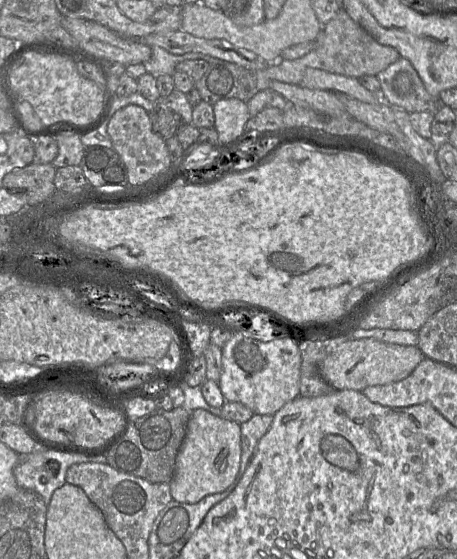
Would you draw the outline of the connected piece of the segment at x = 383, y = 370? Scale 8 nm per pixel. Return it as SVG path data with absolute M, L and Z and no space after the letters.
M371 338L348 339L319 365L322 378L336 390L363 391L368 386L395 383L408 377L424 358L418 346L386 343Z

